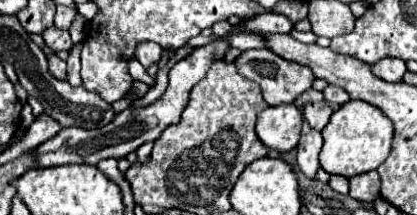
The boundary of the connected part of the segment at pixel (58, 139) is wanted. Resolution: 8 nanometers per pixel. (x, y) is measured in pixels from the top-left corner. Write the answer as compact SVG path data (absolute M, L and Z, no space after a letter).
M214 41L210 45L198 47L190 57L186 57L184 61L180 61L172 67L168 89L160 99L156 99L148 107L126 109L126 111L118 113L110 125L100 127L100 129L64 127L58 135L54 135L52 139L48 139L36 147L36 151L34 151L36 161L40 163L40 167L56 167L56 165L68 165L68 163L92 163L92 165L96 165L98 161L102 161L106 157L120 159L120 157L126 157L128 153L136 151L142 143L156 141L160 137L160 133L164 131L164 127L170 127L172 123L180 123L180 115L182 115L184 107L188 105L190 89L200 79L204 79L206 71L210 69L210 65L216 59L224 57L226 49L228 49L226 41Z

